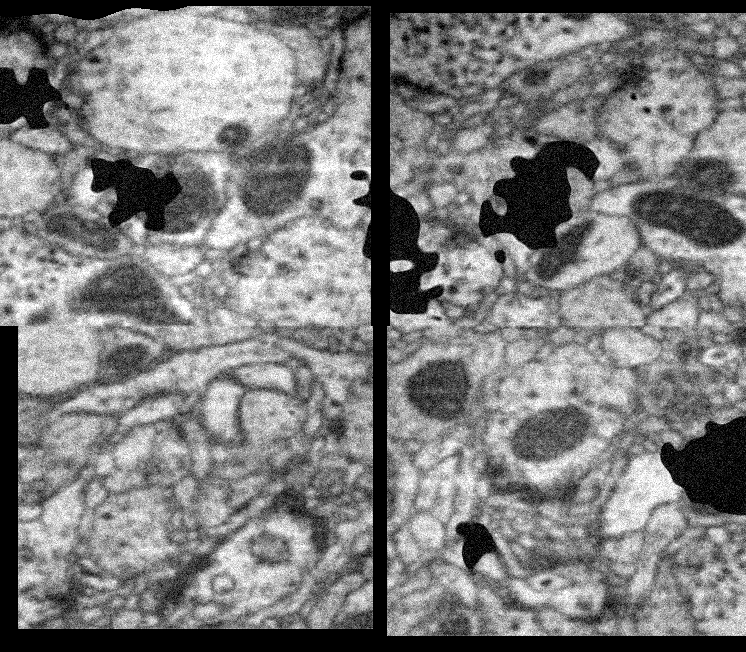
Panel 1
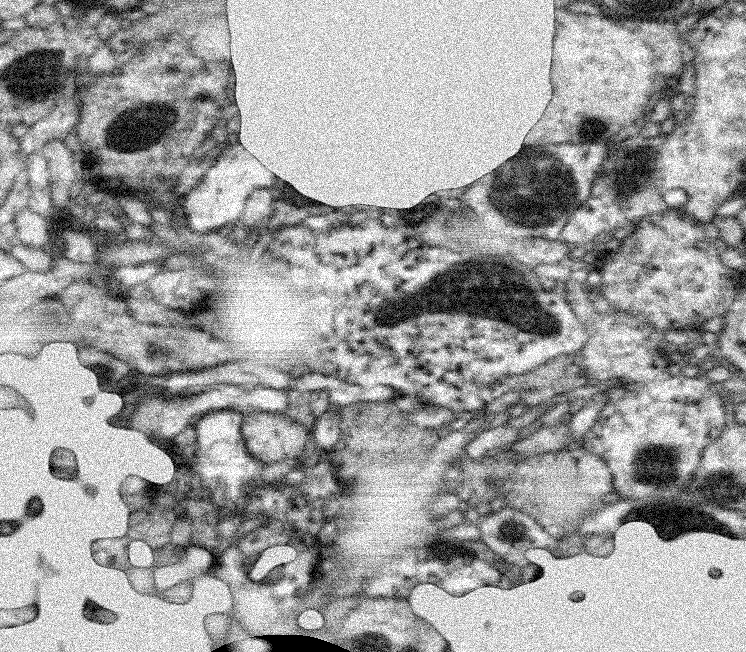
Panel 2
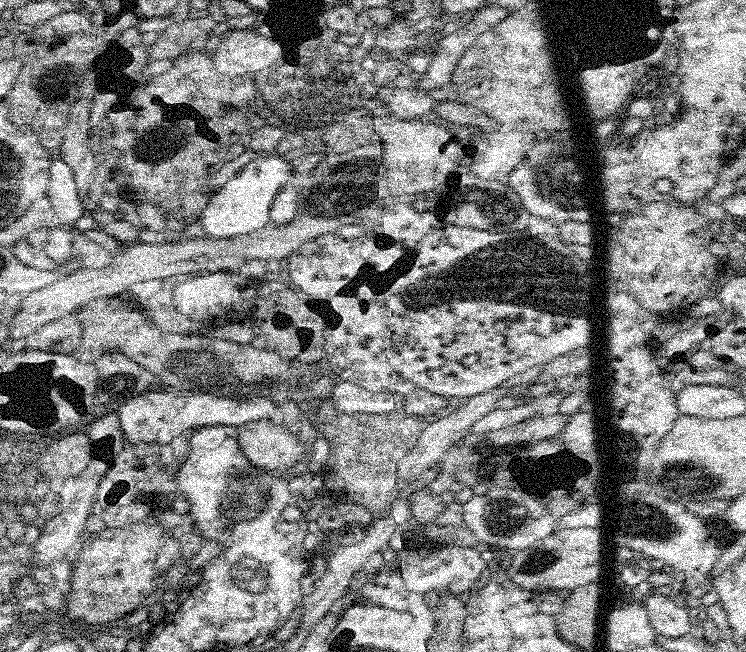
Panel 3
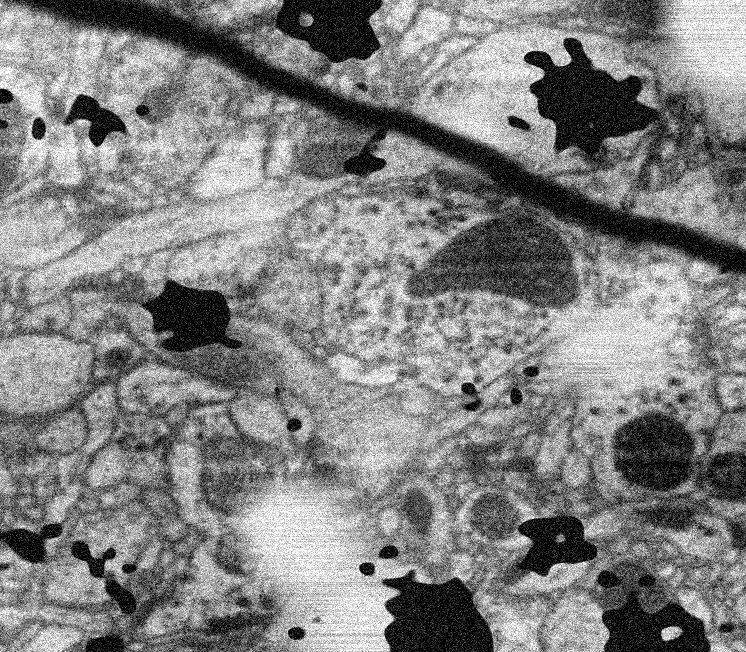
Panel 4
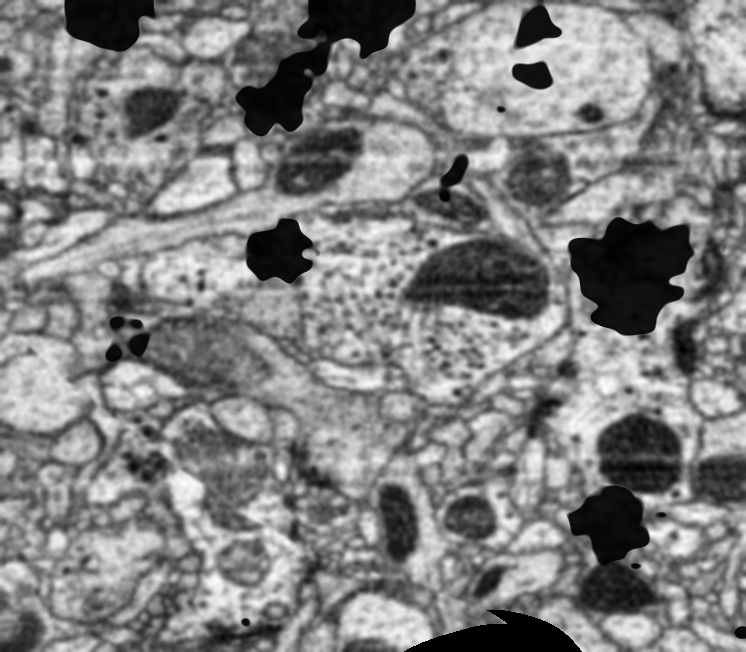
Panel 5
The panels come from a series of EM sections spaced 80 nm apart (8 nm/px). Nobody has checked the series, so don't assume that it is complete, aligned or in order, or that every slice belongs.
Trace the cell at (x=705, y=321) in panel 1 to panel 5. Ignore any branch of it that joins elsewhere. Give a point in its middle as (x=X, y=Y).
(x=677, y=596)

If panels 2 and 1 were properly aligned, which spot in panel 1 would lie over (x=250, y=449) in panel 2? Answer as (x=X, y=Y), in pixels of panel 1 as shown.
(x=251, y=425)

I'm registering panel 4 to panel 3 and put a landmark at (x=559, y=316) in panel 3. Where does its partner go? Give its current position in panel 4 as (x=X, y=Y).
(x=545, y=307)

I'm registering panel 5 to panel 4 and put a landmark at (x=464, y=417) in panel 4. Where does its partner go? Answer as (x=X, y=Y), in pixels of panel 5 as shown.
(x=446, y=423)

